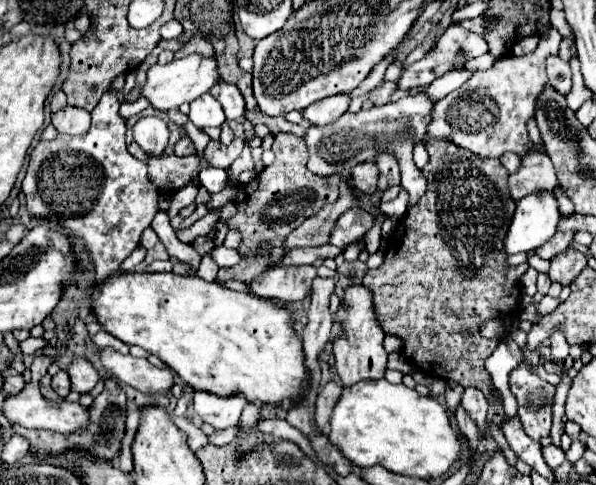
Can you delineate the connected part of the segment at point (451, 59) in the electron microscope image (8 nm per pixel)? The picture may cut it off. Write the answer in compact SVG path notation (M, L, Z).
M450 24L442 34L436 48L428 52L422 60L406 66L396 86L400 90L410 90L414 86L428 86L432 80L444 76L456 66L456 54L468 56L470 60L488 52L488 44L480 34L474 34L460 24Z

